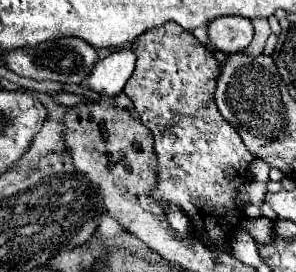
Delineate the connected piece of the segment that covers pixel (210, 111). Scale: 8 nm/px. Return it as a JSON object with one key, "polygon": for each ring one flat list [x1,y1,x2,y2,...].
{"polygon":[[166,22,160,28,152,28,138,36,130,50,136,54,136,70,124,86,124,94,134,102,142,124,154,136,156,152,156,182,150,198,160,202,160,206,176,204,190,220,194,234,208,248,218,248,222,252,230,250,230,232,240,224,244,216,244,206,238,200,238,188,252,180,250,164,256,156,244,146,236,128,230,126,224,116,216,110,214,90,216,78,220,74,220,62,210,46,202,46,190,32,180,28,176,22]]}

